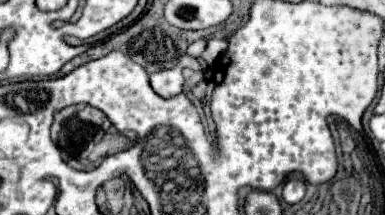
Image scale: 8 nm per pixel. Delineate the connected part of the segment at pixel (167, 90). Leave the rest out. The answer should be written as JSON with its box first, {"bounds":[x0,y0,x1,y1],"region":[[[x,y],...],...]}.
{"bounds":[150,66,184,98],"region":[[[178,66],[178,68],[172,68],[172,70],[160,70],[160,72],[152,74],[150,76],[150,86],[162,98],[172,98],[172,96],[180,94],[182,86],[184,86],[182,68]]]}

